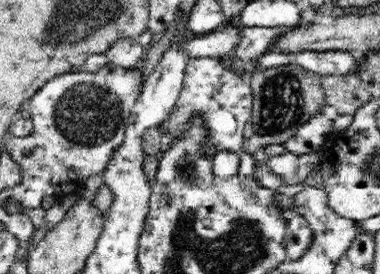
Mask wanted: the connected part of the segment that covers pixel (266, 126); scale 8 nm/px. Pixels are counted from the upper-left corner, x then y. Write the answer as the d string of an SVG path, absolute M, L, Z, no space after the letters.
M285 64L269 67L253 72L249 82L253 94L251 123L254 134L244 139L242 150L245 153L253 154L257 149L273 143L284 144L326 104L320 75L305 71L301 66Z

